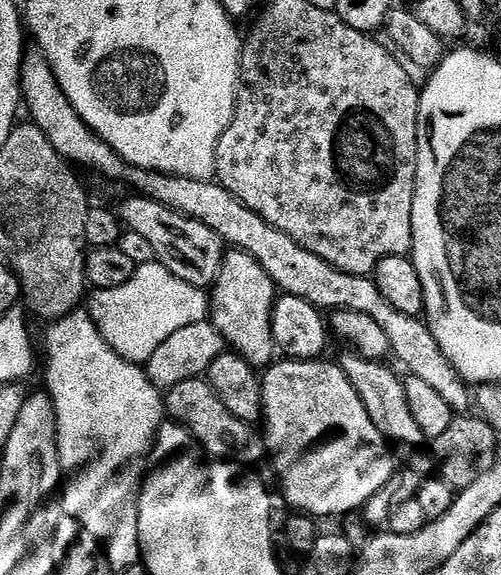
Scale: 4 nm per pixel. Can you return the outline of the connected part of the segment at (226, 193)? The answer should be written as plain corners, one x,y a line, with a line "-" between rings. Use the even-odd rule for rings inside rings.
30,49
24,55
21,63
21,93
24,109
29,109
28,117
33,125
44,132
47,140
51,140
51,144
61,153
62,158
78,167
87,166
105,178
118,178
121,182
130,182
137,189
134,191
140,192
144,197
151,198
154,202
163,204
169,210
179,212
183,216
194,218
196,222
207,224
225,239
226,243
256,258
273,278
278,291
299,296
325,312
354,310
371,316
371,320
375,320
379,328
383,328
392,353
397,353
409,365
408,373
412,377
427,380
427,384
431,384
431,388
435,388
435,392
439,392
443,400
447,400
453,411
468,411
465,409
468,408
469,402
471,406
470,387
453,367
444,348
437,343
437,337
430,330
428,321
422,320
416,314
401,312
377,287
372,277
348,274
332,266
327,260
300,246
291,236
263,220
251,208
244,206
232,189
216,181
178,178
175,174
159,174
152,170
143,170
140,166
130,166
102,140
101,135
81,119
79,112
75,112
71,100
67,100
63,88
57,83
53,67
40,49

